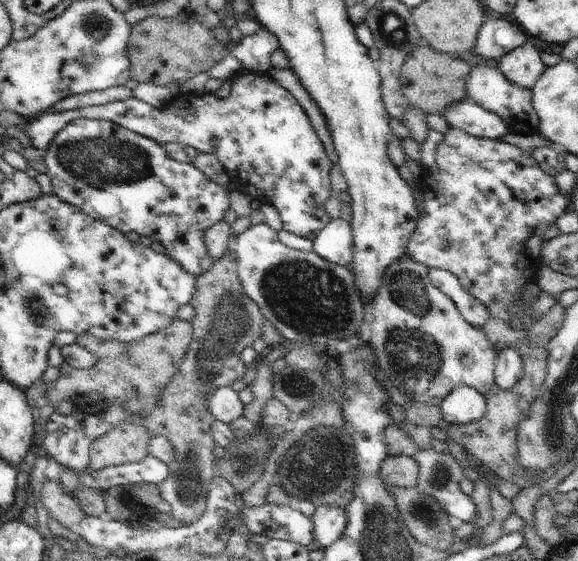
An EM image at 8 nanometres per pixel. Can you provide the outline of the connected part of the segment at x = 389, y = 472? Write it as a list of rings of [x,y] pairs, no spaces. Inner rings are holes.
[[[392,455],[382,462],[379,474],[381,480],[392,488],[416,487],[419,465],[414,456]]]

